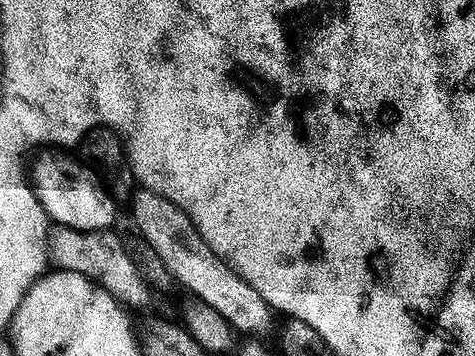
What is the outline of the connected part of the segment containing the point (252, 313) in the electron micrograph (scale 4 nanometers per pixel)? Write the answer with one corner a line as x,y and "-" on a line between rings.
146,188
136,189
129,199
129,205
138,236
157,252
165,268
180,287
187,289
184,291
190,297
205,300
205,304
219,312
236,333
247,334
243,336
261,338
270,330
275,316
259,290
249,285
223,258
212,252
184,210
165,196

